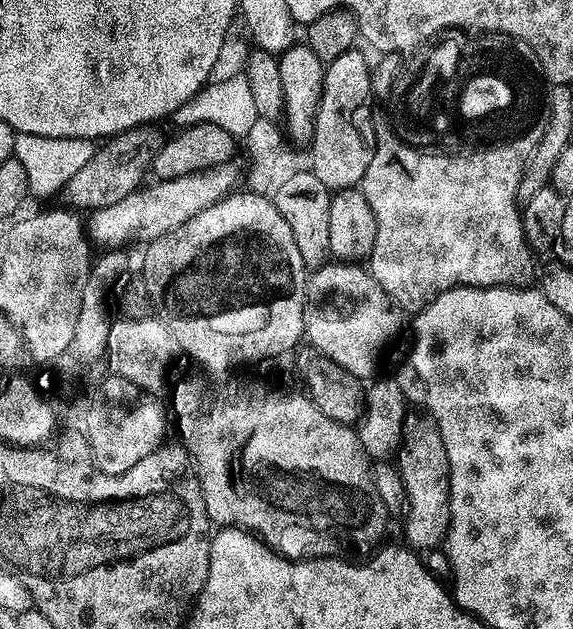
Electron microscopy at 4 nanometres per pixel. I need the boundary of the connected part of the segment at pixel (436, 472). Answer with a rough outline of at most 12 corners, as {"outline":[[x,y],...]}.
{"outline":[[435,422],[399,454],[404,535],[417,553],[445,542],[448,458]]}

